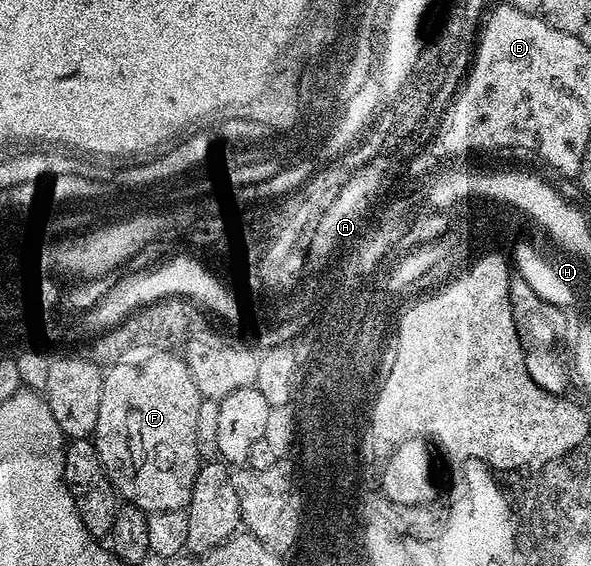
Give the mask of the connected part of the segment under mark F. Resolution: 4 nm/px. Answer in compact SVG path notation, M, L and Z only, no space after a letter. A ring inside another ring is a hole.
M161 348L138 349L130 352L127 359L114 361L108 366L109 374L106 372L101 378L98 422L91 436L114 489L128 504L139 506L146 514L185 509L191 499L199 468L195 415L203 398L195 387L190 366L185 366L186 358Z

